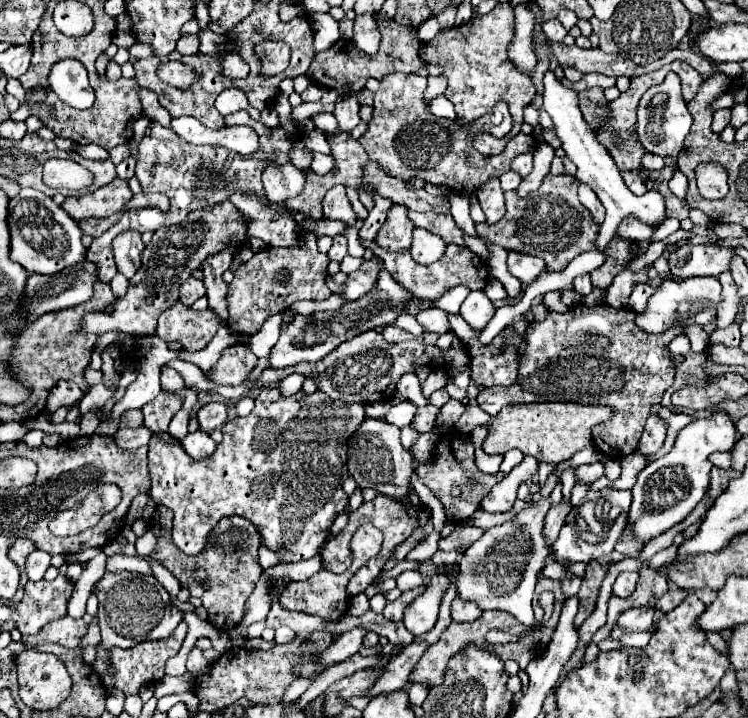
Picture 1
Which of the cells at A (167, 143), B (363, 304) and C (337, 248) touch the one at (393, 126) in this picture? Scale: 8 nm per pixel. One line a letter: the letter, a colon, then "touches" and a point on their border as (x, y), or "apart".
A: apart
B: apart
C: apart

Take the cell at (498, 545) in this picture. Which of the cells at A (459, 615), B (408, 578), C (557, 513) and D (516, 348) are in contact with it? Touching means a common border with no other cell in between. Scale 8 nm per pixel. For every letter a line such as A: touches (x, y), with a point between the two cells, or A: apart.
A: touches (471, 601)
B: apart
C: touches (542, 529)
D: apart

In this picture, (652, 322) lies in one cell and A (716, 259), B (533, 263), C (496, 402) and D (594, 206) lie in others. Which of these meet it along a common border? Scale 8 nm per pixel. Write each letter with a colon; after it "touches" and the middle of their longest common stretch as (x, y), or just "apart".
A: touches (699, 275)
B: apart
C: touches (648, 331)
D: apart

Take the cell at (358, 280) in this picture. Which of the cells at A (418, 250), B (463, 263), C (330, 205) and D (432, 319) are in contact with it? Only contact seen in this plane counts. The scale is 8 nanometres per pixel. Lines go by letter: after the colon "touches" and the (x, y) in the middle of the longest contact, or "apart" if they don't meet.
A: apart
B: touches (380, 260)
C: apart
D: apart

